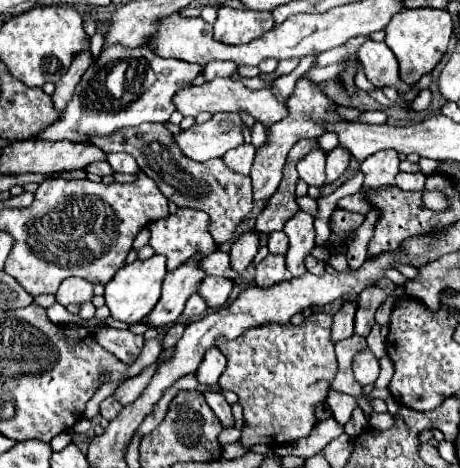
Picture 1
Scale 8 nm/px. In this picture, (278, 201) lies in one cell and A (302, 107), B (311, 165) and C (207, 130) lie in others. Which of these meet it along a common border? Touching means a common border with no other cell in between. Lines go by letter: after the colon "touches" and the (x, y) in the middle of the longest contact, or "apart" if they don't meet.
A: touches (284, 164)
B: touches (299, 160)
C: apart

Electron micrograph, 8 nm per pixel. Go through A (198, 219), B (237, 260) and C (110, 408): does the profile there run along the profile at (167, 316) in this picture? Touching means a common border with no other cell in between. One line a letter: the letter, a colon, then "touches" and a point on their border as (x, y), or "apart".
A: touches (184, 261)
B: apart
C: apart

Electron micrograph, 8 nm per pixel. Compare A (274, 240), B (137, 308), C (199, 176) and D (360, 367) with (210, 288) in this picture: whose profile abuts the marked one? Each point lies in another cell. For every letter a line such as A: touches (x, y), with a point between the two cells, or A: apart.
A: apart
B: apart
C: apart
D: apart

